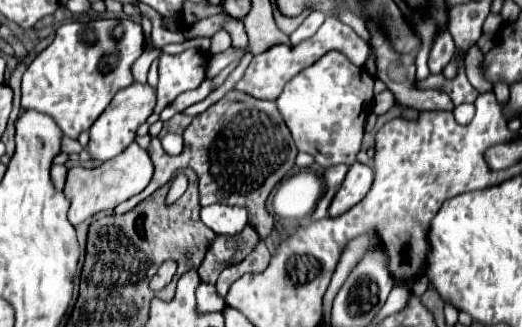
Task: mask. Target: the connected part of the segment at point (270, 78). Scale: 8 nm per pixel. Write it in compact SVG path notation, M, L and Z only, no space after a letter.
M328 16L326 22L322 24L322 28L320 28L312 38L302 40L302 42L296 44L296 46L292 46L292 44L276 44L276 46L272 46L270 50L254 56L252 62L248 64L242 80L240 80L234 88L240 90L240 92L250 94L250 96L254 96L254 98L260 98L260 100L276 100L276 98L282 94L284 86L286 86L298 72L302 72L304 68L308 68L308 66L312 66L314 62L318 62L318 60L320 60L326 52L330 52L330 50L338 50L338 52L346 54L346 56L350 58L350 62L354 62L356 66L362 66L362 64L366 62L366 58L368 58L370 46L368 46L350 26L342 24L342 22L340 22L338 18L334 18L334 16Z

